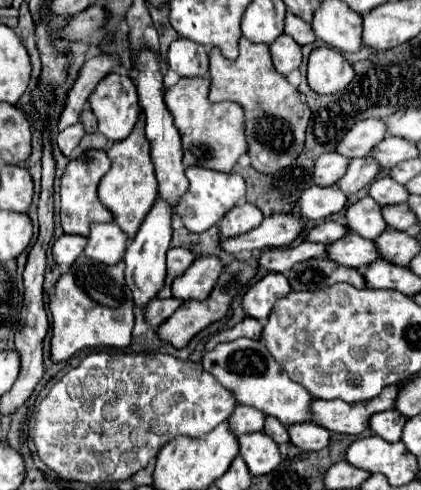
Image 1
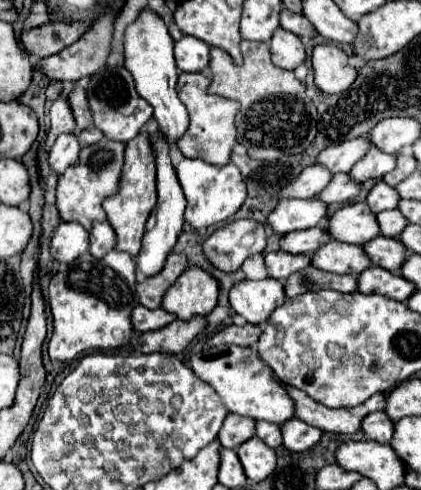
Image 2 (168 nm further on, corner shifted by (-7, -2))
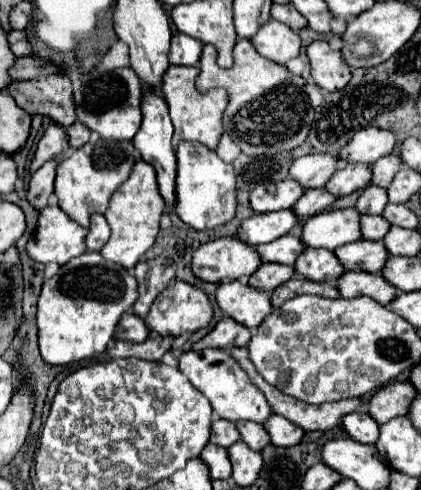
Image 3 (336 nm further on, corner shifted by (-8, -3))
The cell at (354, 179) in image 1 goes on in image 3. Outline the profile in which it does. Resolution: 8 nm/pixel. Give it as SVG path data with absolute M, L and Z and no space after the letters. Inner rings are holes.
M316 188L316 190L306 190L304 196L292 206L292 212L300 218L310 218L314 214L324 212L336 198L326 190L326 188Z

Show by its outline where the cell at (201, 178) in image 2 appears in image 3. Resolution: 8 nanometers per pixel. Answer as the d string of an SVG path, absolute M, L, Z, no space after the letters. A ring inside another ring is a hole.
M180 142L176 158L178 174L174 212L178 218L194 230L208 230L230 222L236 212L236 176L232 164L222 162L214 150L200 142Z

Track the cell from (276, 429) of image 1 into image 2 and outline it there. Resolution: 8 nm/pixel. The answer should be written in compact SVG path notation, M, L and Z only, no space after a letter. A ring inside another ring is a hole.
M257 421L257 437L273 449L277 449L283 443L281 427L275 423L267 423L267 421Z

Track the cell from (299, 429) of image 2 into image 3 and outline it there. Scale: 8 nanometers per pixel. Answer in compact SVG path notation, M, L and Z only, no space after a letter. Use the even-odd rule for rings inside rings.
M272 414L264 424L262 424L270 436L270 444L288 448L292 444L298 444L304 436L304 430L292 422L288 422L284 416Z

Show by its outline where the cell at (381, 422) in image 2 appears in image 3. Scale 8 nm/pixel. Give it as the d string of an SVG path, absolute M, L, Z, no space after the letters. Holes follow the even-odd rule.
M350 412L346 416L342 416L342 422L340 422L342 430L352 438L352 440L358 440L362 444L372 444L378 440L378 424L366 414L366 412Z

